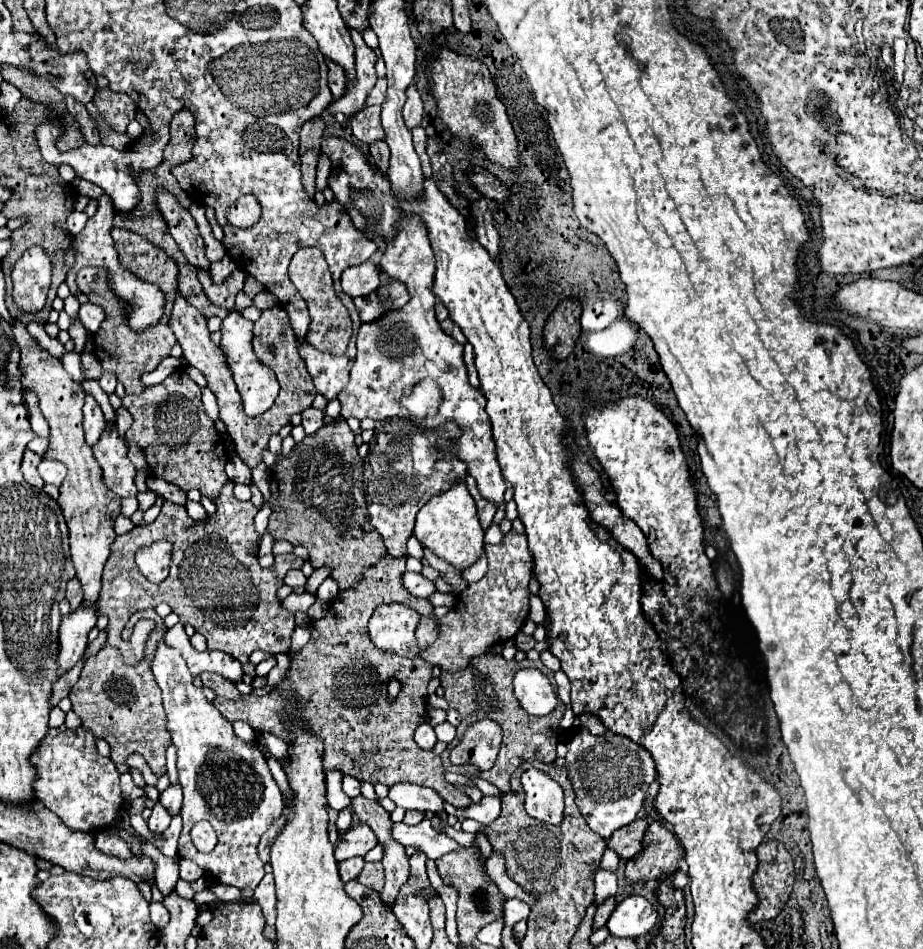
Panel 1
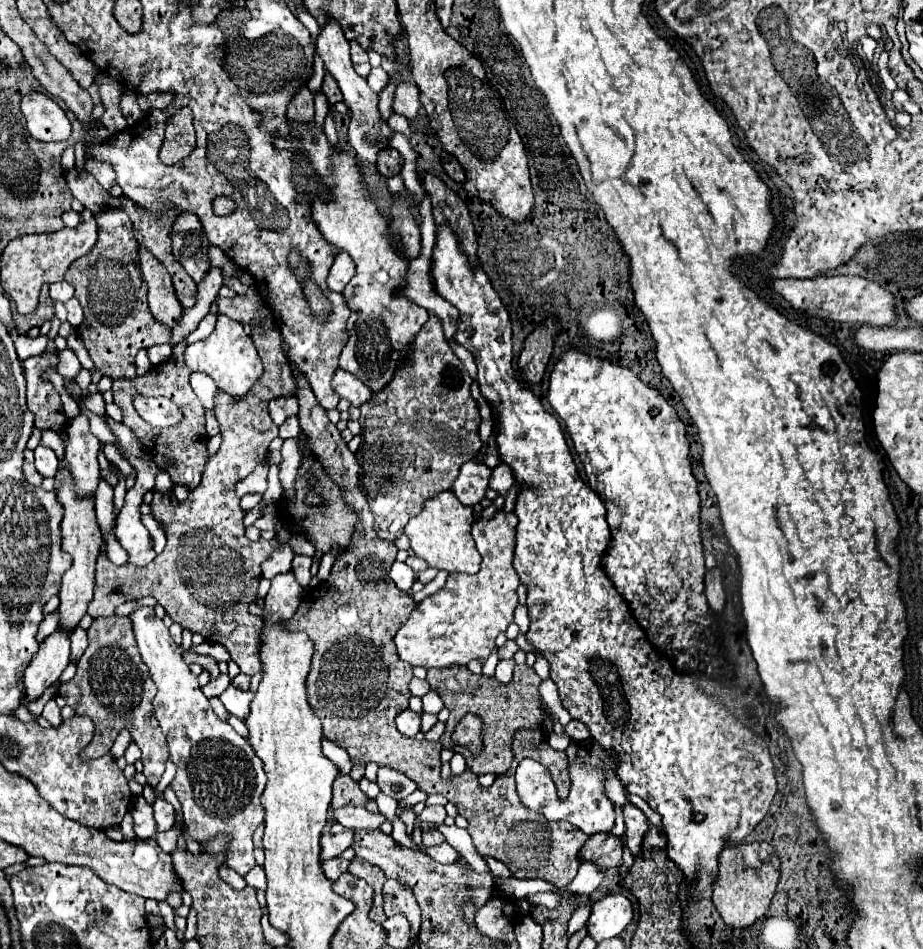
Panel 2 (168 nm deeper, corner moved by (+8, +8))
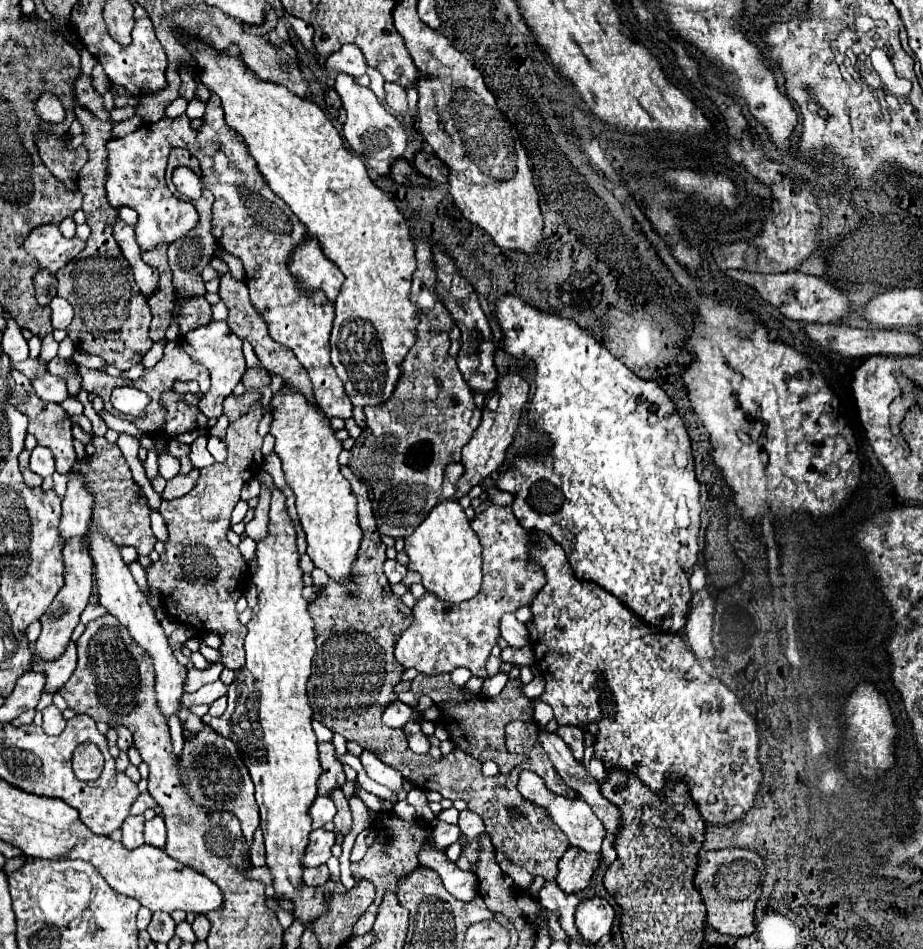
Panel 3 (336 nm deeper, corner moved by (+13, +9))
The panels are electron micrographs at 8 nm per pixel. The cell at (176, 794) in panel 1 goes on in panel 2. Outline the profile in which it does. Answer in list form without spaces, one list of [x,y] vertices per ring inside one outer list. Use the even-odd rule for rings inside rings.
[[[157,798],[153,804],[155,810],[155,822],[157,822],[157,830],[169,830],[175,822],[175,810],[173,806],[165,800],[165,798]]]

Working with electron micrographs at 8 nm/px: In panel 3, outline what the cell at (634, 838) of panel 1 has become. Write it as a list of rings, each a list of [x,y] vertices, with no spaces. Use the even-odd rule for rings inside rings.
[[[570,847],[558,861],[556,883],[566,893],[576,893],[588,887],[594,869],[600,863],[600,855],[584,853],[582,849]]]

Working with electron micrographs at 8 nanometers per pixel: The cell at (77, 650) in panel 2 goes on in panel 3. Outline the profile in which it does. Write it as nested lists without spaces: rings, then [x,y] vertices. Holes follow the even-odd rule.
[[[70,643],[66,653],[58,661],[54,661],[54,663],[40,663],[40,665],[36,663],[34,669],[40,671],[46,677],[44,691],[46,693],[58,693],[60,687],[70,679],[70,675],[76,669],[76,645]]]

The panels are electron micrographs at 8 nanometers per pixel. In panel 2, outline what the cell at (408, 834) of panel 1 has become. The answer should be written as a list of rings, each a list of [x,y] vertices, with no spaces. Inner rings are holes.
[[[341,808],[335,810],[335,820],[345,828],[377,830],[383,822],[387,822],[387,816],[381,812],[369,812],[365,808]]]

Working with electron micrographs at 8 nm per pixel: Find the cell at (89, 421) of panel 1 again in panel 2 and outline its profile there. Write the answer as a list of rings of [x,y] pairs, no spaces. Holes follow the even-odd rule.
[[[79,412],[69,426],[69,444],[67,444],[67,462],[75,478],[75,492],[79,496],[93,496],[99,484],[99,440],[89,430],[89,418]]]

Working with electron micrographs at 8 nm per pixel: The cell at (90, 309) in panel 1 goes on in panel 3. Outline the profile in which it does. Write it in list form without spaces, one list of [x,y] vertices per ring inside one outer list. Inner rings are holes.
[[[54,297],[50,303],[50,309],[52,309],[52,327],[54,329],[66,329],[74,317],[70,303],[62,297]]]

